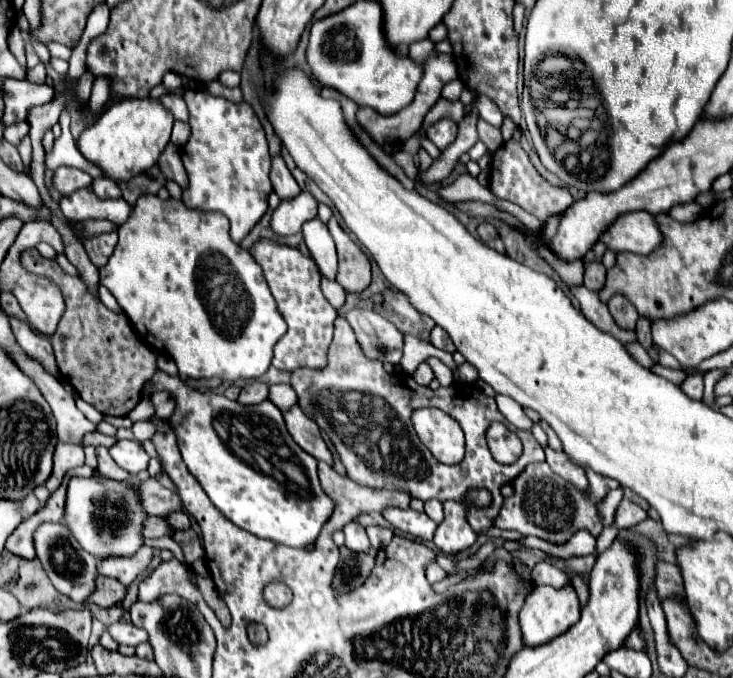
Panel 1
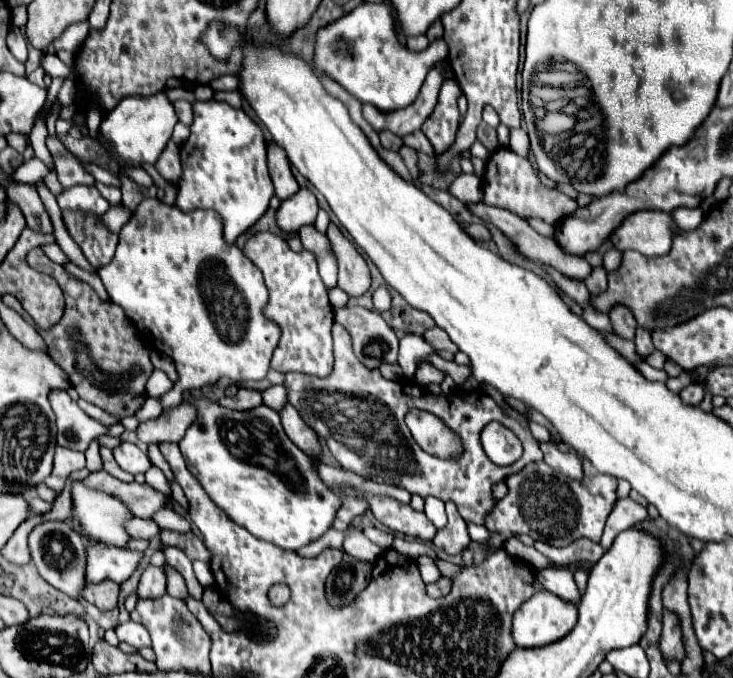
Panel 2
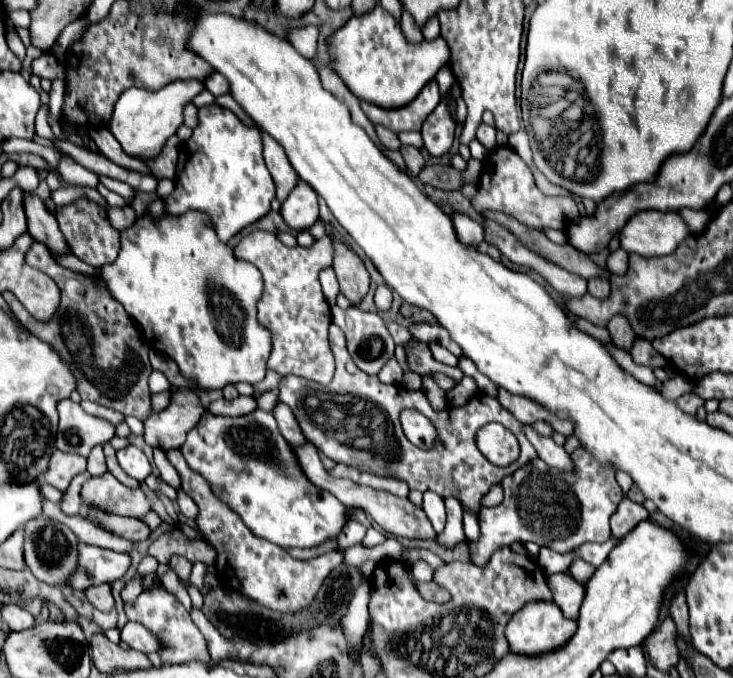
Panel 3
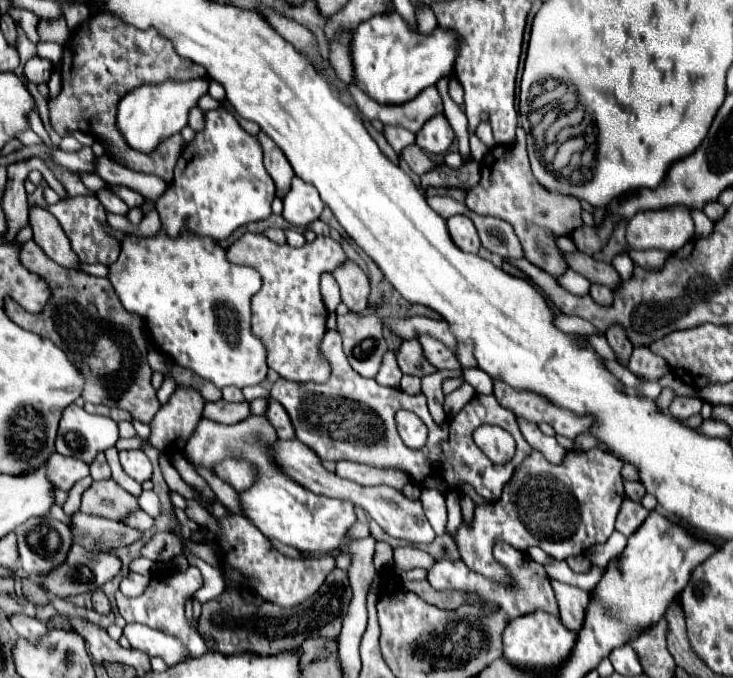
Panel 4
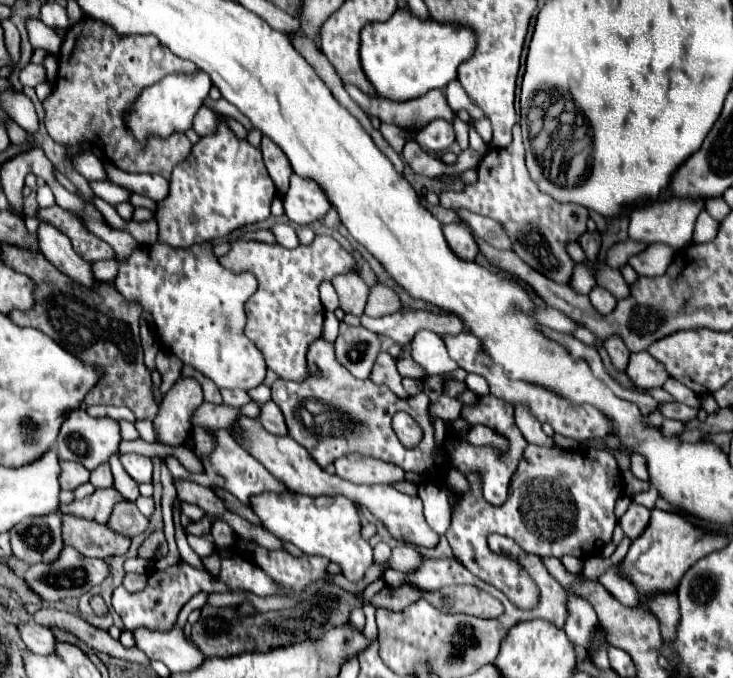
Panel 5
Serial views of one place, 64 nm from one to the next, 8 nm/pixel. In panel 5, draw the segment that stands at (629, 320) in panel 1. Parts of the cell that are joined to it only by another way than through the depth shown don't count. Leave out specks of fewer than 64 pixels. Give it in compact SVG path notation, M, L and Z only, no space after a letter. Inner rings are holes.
M612 334L610 338L606 338L604 348L606 348L606 352L610 354L612 364L616 366L616 370L624 370L626 364L628 364L628 358L630 358L630 350L628 350L628 346L624 344L624 340L620 340L618 334Z

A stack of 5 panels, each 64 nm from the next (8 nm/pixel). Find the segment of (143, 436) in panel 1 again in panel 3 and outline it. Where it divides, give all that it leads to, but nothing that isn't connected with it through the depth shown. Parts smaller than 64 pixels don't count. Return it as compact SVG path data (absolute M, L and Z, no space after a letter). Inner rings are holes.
M182 388L174 394L168 408L144 420L144 440L152 448L180 448L186 440L186 432L198 424L202 414L204 408L198 396Z

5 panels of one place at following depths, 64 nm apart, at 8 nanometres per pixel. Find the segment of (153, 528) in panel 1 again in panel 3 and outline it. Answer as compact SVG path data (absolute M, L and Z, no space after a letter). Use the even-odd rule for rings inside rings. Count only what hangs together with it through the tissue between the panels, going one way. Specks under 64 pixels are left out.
M108 516L108 528L112 528L118 536L128 538L128 540L146 540L150 536L150 528L144 520L140 518L130 518L130 516Z

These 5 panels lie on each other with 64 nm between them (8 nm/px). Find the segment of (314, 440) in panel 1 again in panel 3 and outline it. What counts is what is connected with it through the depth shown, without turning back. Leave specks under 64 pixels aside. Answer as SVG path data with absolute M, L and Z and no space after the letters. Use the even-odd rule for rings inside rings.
M278 402L272 414L274 414L276 420L278 420L280 432L284 434L284 438L286 438L292 446L304 446L304 444L308 444L308 440L306 440L304 434L302 434L302 428L298 426L296 416L294 416L294 412L292 412L292 408L290 408L288 404Z

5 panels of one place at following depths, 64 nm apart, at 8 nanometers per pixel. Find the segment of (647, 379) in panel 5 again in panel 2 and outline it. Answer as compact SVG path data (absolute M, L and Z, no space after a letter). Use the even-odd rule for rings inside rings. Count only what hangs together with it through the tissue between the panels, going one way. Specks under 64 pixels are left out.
M642 326L636 328L636 338L634 338L634 342L636 342L636 350L638 350L640 356L648 356L648 354L654 350L652 338L650 338L650 330L646 330L646 328L642 328Z

